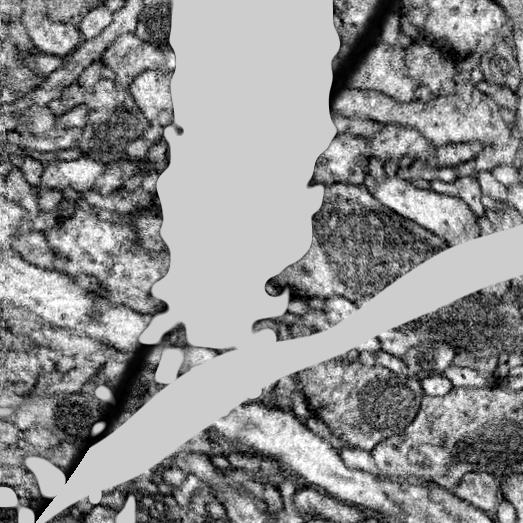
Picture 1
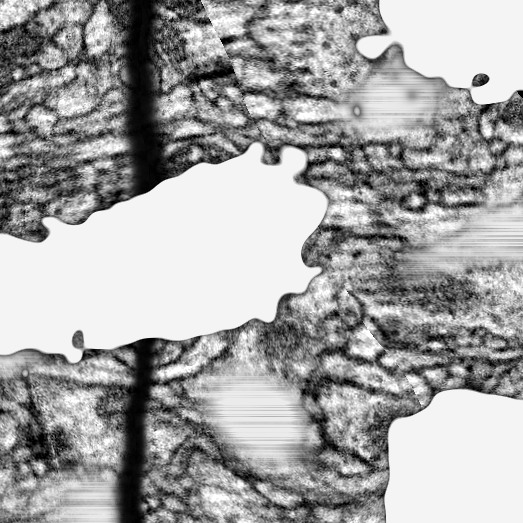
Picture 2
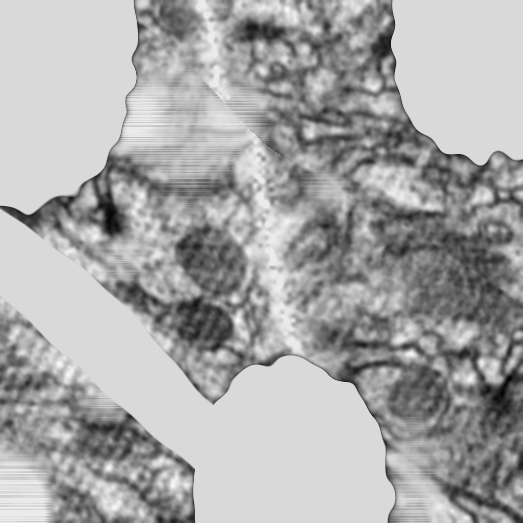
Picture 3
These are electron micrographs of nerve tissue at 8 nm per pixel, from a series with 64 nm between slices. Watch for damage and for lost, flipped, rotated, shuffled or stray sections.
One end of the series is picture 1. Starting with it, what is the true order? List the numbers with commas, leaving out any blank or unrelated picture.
1, 3, 2

